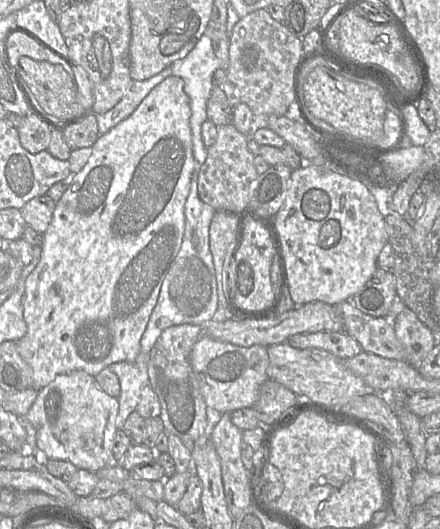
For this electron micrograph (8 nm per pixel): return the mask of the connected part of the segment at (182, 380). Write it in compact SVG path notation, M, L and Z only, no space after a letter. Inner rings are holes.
M194 324L174 325L166 328L158 337L148 358L149 385L161 404L160 419L165 433L176 435L192 452L196 442L205 434L208 406L200 393L193 372L190 353L193 345L203 333L203 327Z

